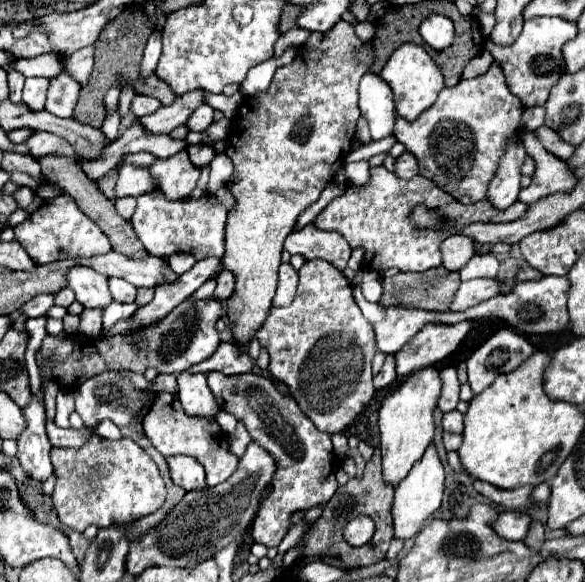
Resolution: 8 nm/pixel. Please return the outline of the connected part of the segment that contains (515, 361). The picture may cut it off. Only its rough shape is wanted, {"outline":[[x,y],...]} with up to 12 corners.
{"outline":[[499,327],[467,361],[473,393],[519,367],[533,345]]}

